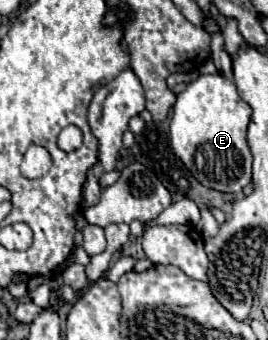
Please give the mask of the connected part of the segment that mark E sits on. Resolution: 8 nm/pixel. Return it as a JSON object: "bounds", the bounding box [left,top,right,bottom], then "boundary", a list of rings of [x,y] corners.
{"bounds":[171,74,251,194],"boundary":[[[201,74],[197,80],[189,82],[187,88],[177,94],[171,118],[171,149],[185,164],[185,168],[207,188],[219,192],[239,194],[251,182],[251,152],[247,146],[247,126],[251,120],[251,106],[241,100],[237,88],[231,80],[217,74]]]}

